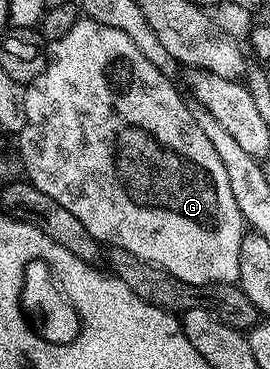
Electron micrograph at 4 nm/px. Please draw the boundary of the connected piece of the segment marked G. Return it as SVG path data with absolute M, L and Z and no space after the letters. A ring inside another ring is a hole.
M85 16L68 32L68 36L60 36L60 40L49 43L46 55L46 67L34 82L26 86L24 112L26 123L16 136L18 154L22 157L22 166L26 169L25 177L31 186L40 188L47 196L52 196L60 208L68 208L84 228L99 244L107 247L124 248L124 252L132 252L132 256L140 256L140 260L158 266L164 272L176 276L176 280L184 280L184 284L207 286L208 284L234 284L240 276L240 244L244 235L244 223L240 208L236 208L236 199L232 196L232 188L228 184L228 172L224 172L224 163L216 156L216 148L208 141L208 136L200 132L196 120L192 116L187 99L178 95L171 79L162 74L152 63L124 36L117 28L108 28L108 24L100 24Z

